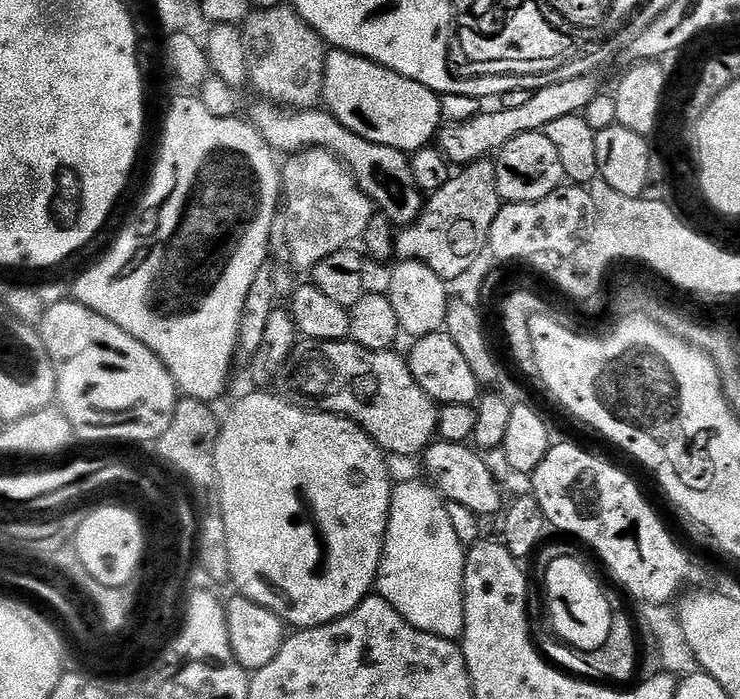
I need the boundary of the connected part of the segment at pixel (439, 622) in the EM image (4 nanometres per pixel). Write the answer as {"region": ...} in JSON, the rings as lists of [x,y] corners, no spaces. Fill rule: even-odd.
{"region":[[[421,480],[397,483],[392,489],[384,556],[374,588],[410,626],[438,638],[459,641],[464,634],[466,548],[454,534],[444,497],[431,483]]]}

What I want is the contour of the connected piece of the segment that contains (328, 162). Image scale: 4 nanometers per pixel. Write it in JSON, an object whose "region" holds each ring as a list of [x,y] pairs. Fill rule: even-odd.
{"region":[[[307,148],[285,160],[288,161],[282,164],[282,230],[289,239],[287,259],[296,268],[313,270],[324,259],[361,239],[374,205],[333,152]]]}

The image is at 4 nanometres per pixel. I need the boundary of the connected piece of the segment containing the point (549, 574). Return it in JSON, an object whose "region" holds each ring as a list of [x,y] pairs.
{"region":[[[560,556],[548,564],[544,572],[544,588],[548,591],[548,616],[552,619],[552,628],[572,648],[577,648],[581,654],[596,652],[610,638],[610,622],[614,605],[608,601],[604,588],[592,577],[592,572],[576,556]]]}

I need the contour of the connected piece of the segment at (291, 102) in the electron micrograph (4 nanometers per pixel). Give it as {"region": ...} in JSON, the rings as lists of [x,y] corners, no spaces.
{"region":[[[280,3],[273,8],[257,8],[248,13],[242,25],[244,34],[244,59],[248,64],[248,76],[252,84],[261,92],[263,99],[285,110],[315,108],[324,98],[324,57],[326,45],[319,34],[301,18],[295,8]]]}

